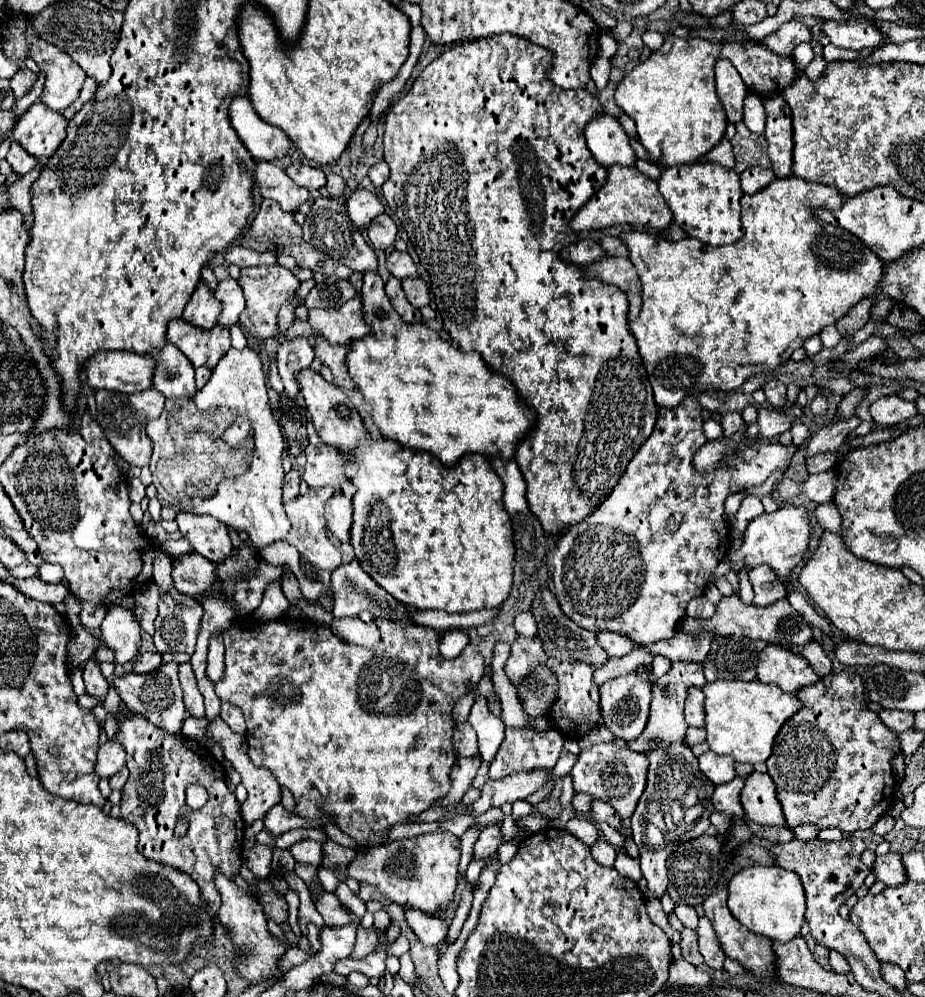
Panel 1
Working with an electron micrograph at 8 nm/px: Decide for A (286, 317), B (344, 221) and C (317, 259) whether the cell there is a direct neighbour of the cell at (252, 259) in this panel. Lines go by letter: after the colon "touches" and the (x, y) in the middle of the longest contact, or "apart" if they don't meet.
A: apart
B: apart
C: touches (257, 250)

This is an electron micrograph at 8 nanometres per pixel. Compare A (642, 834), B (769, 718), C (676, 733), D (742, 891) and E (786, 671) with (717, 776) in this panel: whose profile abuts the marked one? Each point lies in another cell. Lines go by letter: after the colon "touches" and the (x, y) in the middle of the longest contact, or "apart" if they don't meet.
A: touches (703, 772)
B: touches (723, 755)
C: apart
D: apart
E: apart

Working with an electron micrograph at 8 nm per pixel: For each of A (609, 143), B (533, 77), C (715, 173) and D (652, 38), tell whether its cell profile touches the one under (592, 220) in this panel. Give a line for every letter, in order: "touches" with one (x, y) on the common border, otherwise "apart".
A: touches (621, 165)
B: touches (587, 201)
C: touches (665, 200)
D: apart

